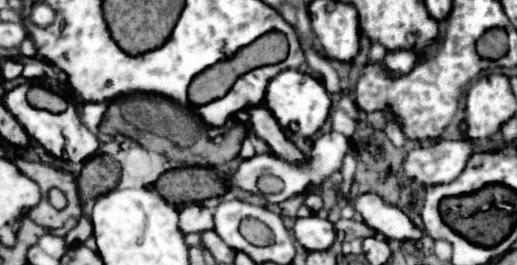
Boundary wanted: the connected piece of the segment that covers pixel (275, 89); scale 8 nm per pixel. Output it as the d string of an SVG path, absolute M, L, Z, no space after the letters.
M282 70L274 76L266 88L266 106L272 110L274 118L282 128L288 128L300 136L314 136L330 114L330 94L324 84L310 74L298 70Z

